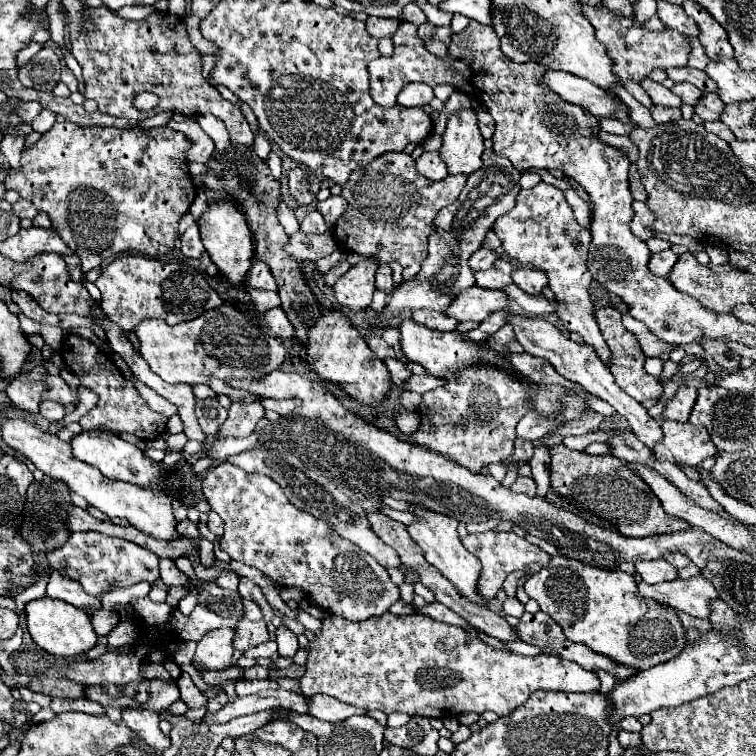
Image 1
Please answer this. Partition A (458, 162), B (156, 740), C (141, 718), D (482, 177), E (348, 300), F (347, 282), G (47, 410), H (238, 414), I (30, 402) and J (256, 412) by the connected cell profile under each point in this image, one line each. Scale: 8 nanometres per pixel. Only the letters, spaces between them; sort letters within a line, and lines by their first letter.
A
B C
D
E F
G
H J
I

